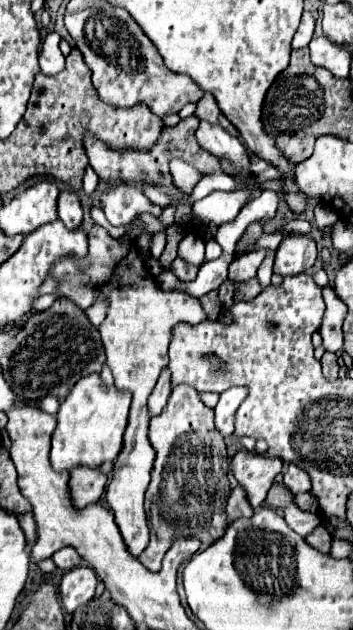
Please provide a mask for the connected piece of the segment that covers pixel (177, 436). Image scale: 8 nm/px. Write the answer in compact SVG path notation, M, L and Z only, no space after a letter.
M180 384L172 388L168 404L160 416L150 420L148 428L150 444L156 452L154 466L150 472L150 484L146 490L146 518L150 526L150 546L140 554L140 562L150 572L160 572L164 552L170 548L176 532L184 528L196 528L196 536L202 548L208 548L226 532L226 498L230 494L228 486L228 454L222 434L214 424L214 410L208 408L196 388Z

